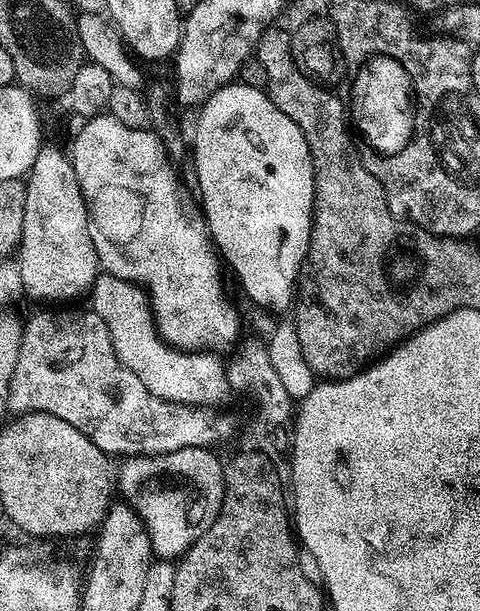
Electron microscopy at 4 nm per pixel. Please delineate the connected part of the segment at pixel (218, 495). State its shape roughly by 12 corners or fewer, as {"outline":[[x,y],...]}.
{"outline":[[209,448],[127,457],[116,486],[153,555],[176,560],[217,520]]}

